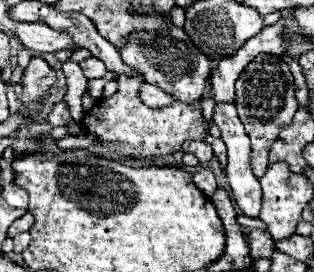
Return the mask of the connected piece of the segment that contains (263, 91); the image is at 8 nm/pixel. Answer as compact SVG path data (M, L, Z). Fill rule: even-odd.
M260 54L256 56L236 80L236 100L238 116L250 136L252 144L252 172L260 178L268 168L268 150L280 130L292 122L292 116L298 110L298 102L294 96L294 76L278 56Z

